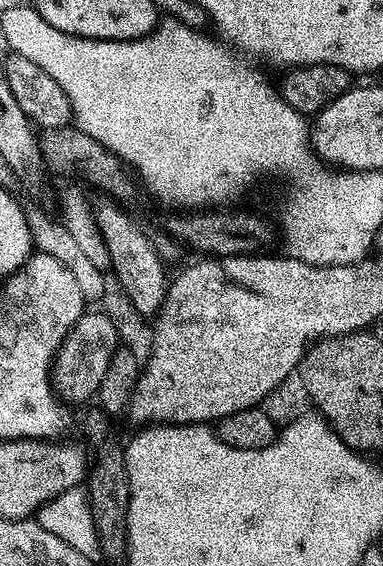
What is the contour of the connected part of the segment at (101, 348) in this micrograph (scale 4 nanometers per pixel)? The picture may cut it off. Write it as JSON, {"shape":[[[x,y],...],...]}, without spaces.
{"shape":[[[88,310],[73,325],[73,329],[63,338],[59,352],[51,365],[51,386],[64,404],[83,403],[94,400],[99,393],[102,377],[109,367],[110,359],[121,340],[113,321],[102,310]]]}

